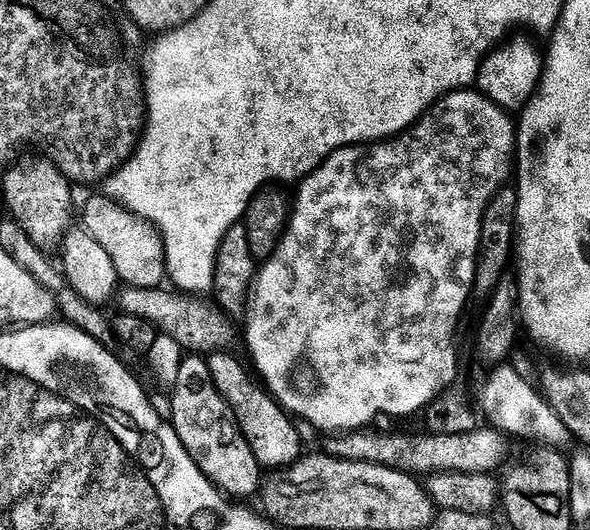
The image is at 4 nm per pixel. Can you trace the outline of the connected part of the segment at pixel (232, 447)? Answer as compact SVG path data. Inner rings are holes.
M201 355L182 356L179 379L175 379L171 393L173 393L173 417L171 416L173 430L177 432L183 447L193 456L205 476L230 498L256 498L262 490L263 468L256 461L236 421L232 407L216 389L208 360Z

